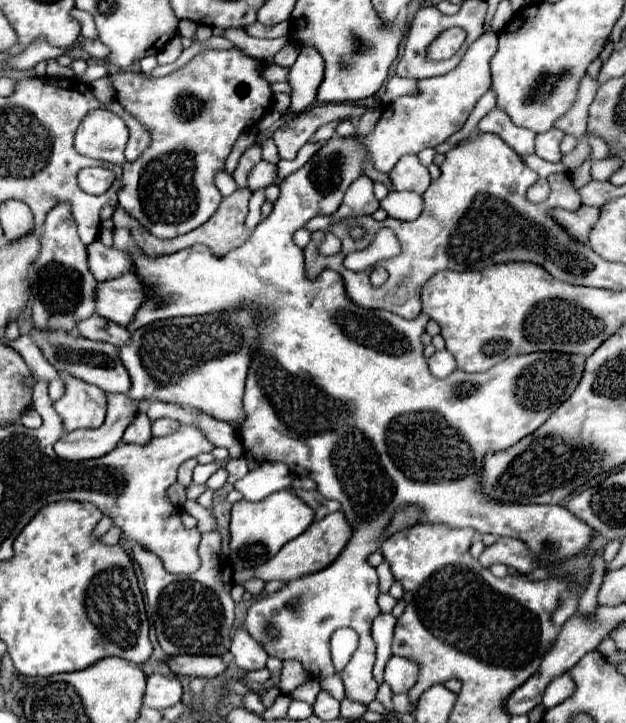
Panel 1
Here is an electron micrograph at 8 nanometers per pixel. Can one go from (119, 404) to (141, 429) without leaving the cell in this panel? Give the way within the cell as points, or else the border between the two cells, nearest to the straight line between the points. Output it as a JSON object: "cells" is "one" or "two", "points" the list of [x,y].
{"cells":"two","points":[[122,444],[122,437],[125,433],[126,427],[131,423],[131,420],[133,420],[133,418],[135,417],[137,410],[140,410],[142,407]]}

